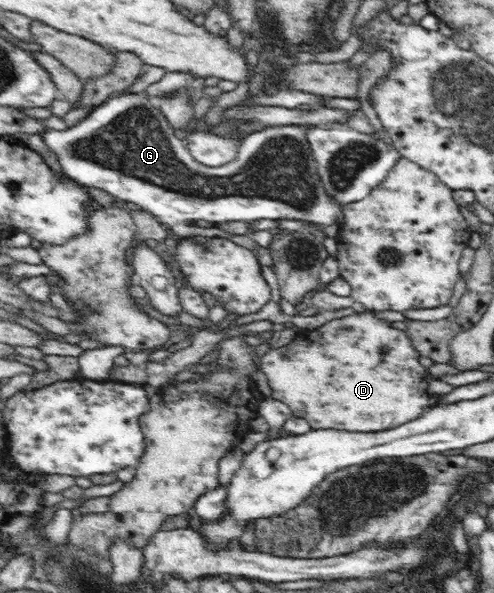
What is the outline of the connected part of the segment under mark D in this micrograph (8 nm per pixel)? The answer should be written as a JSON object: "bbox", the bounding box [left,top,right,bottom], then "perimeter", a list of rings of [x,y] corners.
{"bbox":[260,311,434,433],"perimeter":[[[374,311],[354,313],[339,319],[333,319],[323,326],[314,330],[300,331],[289,344],[270,349],[260,358],[260,367],[262,372],[268,378],[270,388],[272,388],[272,398],[282,401],[289,406],[293,416],[304,419],[311,429],[340,429],[340,431],[362,431],[362,433],[370,433],[370,431],[382,431],[382,429],[394,429],[402,423],[408,423],[412,419],[416,419],[418,415],[422,415],[424,411],[428,411],[434,404],[432,395],[428,392],[428,385],[433,377],[426,372],[426,368],[419,362],[422,356],[418,352],[418,348],[414,348],[411,339],[405,334],[405,331],[396,330],[391,326],[390,322],[384,322],[374,316]]]}

